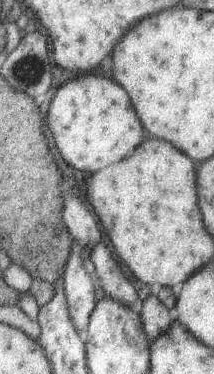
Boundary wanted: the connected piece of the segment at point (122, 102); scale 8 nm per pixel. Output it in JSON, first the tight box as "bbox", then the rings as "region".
{"bbox":[47,73,144,173],"region":[[[78,73],[72,81],[66,81],[64,85],[60,85],[49,103],[47,115],[48,129],[52,131],[52,137],[54,137],[53,143],[58,147],[58,153],[62,155],[62,159],[75,171],[78,169],[84,173],[94,173],[126,157],[144,139],[142,125],[130,105],[126,91],[122,91],[122,87],[113,78],[108,79],[102,75]]]}

